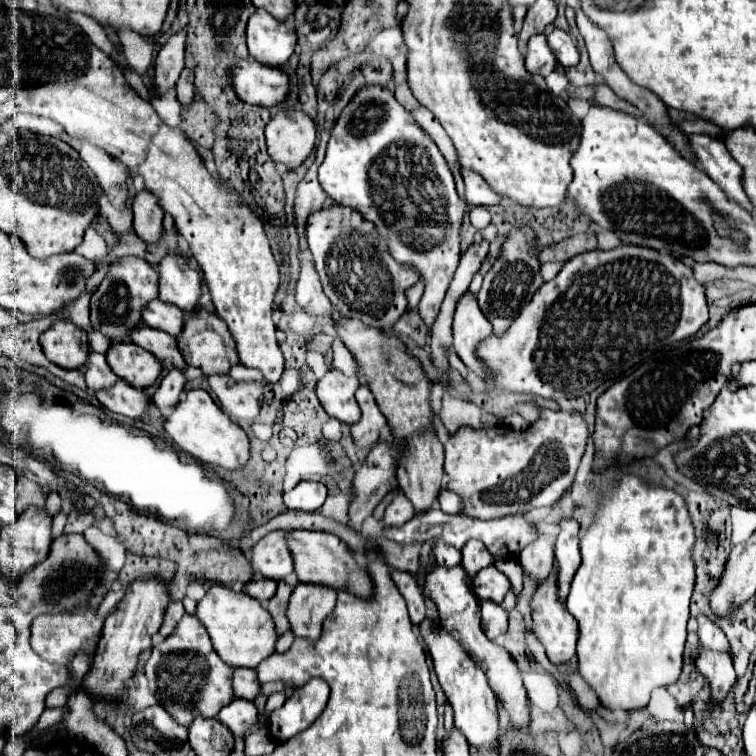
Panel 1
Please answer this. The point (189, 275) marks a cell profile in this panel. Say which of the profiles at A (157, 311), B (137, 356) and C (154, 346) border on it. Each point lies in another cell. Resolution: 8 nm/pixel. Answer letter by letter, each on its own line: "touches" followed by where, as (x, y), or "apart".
A: touches (171, 303)
B: apart
C: apart

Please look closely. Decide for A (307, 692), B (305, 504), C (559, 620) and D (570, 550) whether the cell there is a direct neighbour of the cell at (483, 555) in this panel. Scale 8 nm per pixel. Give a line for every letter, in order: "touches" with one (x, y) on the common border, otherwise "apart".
A: apart
B: apart
C: apart
D: apart

